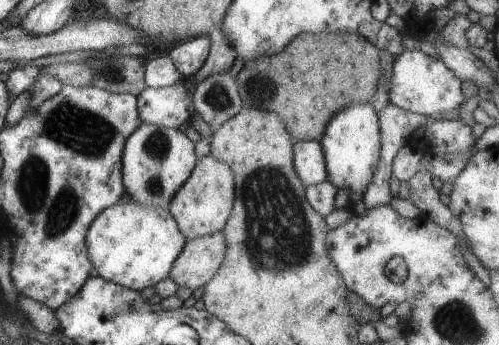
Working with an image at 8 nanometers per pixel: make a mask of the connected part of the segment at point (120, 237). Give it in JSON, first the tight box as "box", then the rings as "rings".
{"box":[86,198,186,292],"rings":[[[135,198],[105,209],[93,221],[86,238],[88,255],[94,266],[92,275],[137,292],[169,278],[186,241],[167,208]]]}

